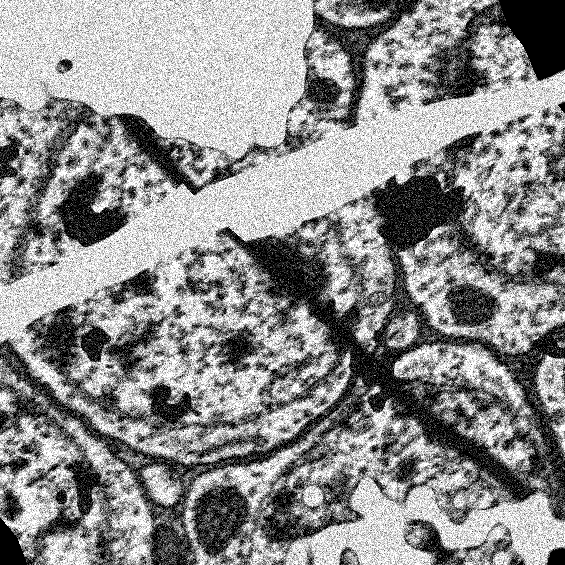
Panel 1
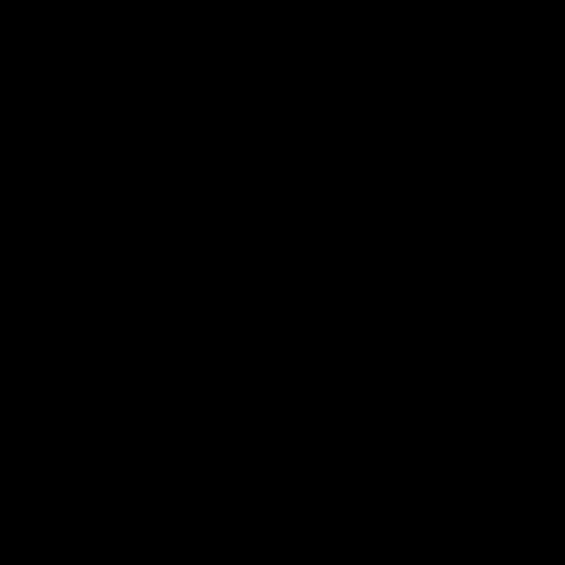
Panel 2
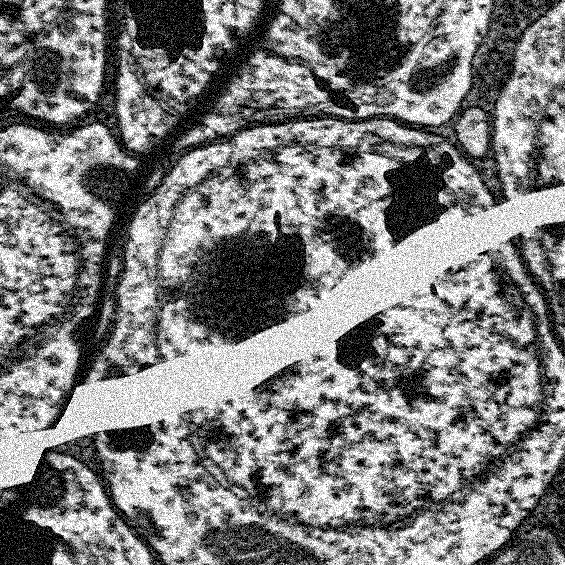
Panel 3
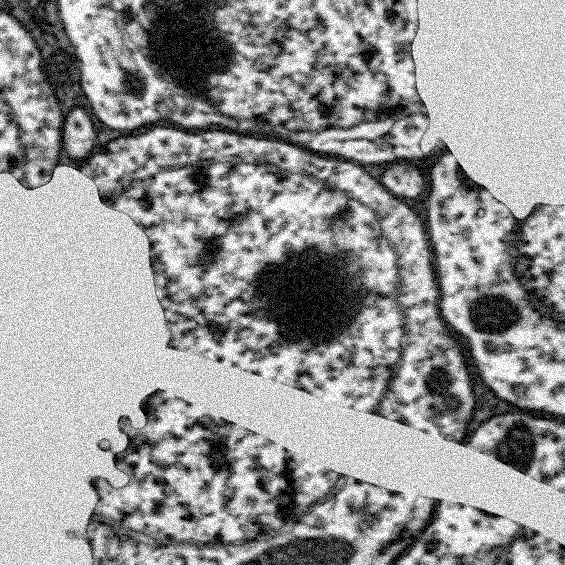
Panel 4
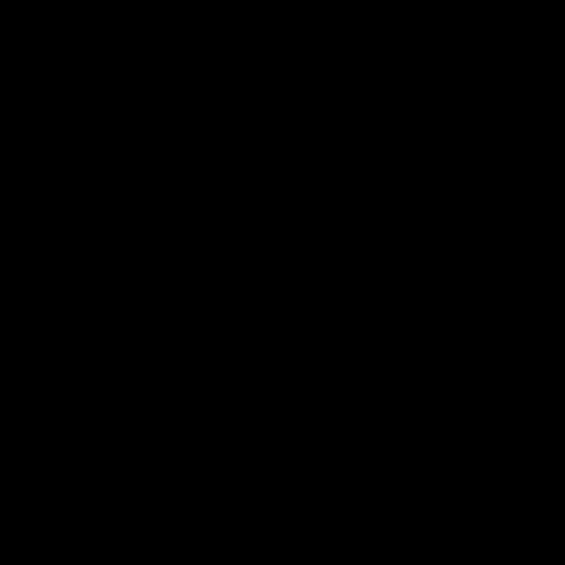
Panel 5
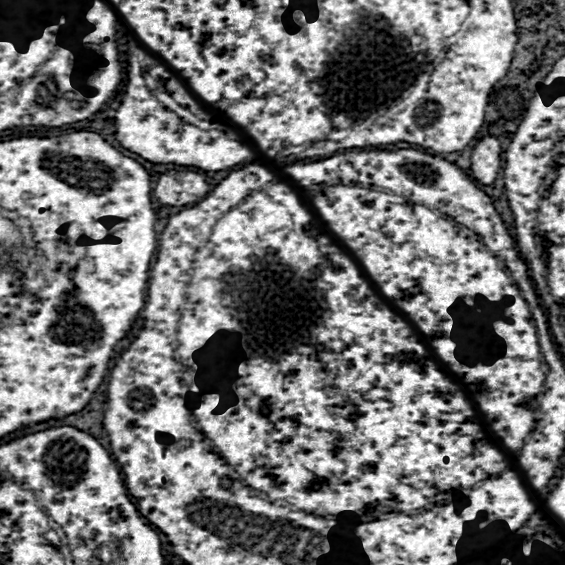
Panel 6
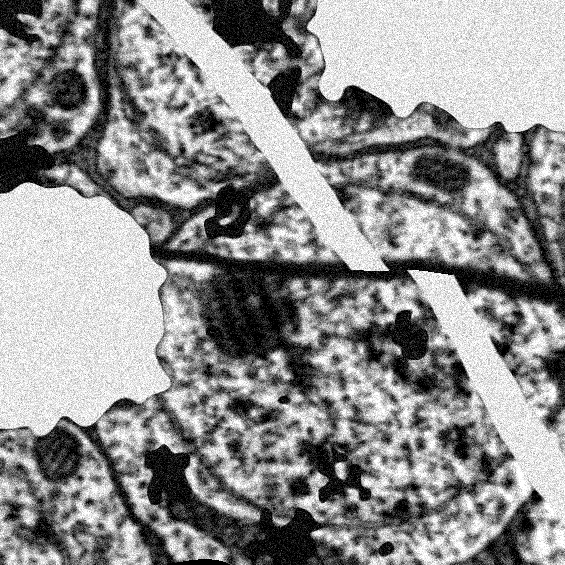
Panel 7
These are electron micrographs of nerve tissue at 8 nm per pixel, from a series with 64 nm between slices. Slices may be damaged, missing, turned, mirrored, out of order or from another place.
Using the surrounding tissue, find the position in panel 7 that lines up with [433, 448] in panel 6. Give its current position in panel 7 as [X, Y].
[409, 455]

